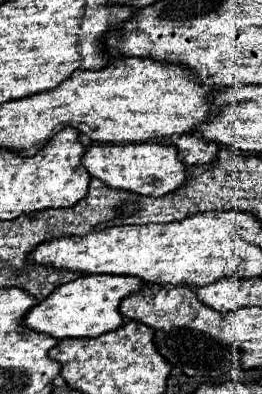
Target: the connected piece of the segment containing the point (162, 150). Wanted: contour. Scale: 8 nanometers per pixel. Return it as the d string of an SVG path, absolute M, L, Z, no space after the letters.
M132 143L132 145L92 145L84 157L82 165L88 173L108 187L124 189L148 197L162 197L184 185L186 165L178 159L174 145L160 143Z

